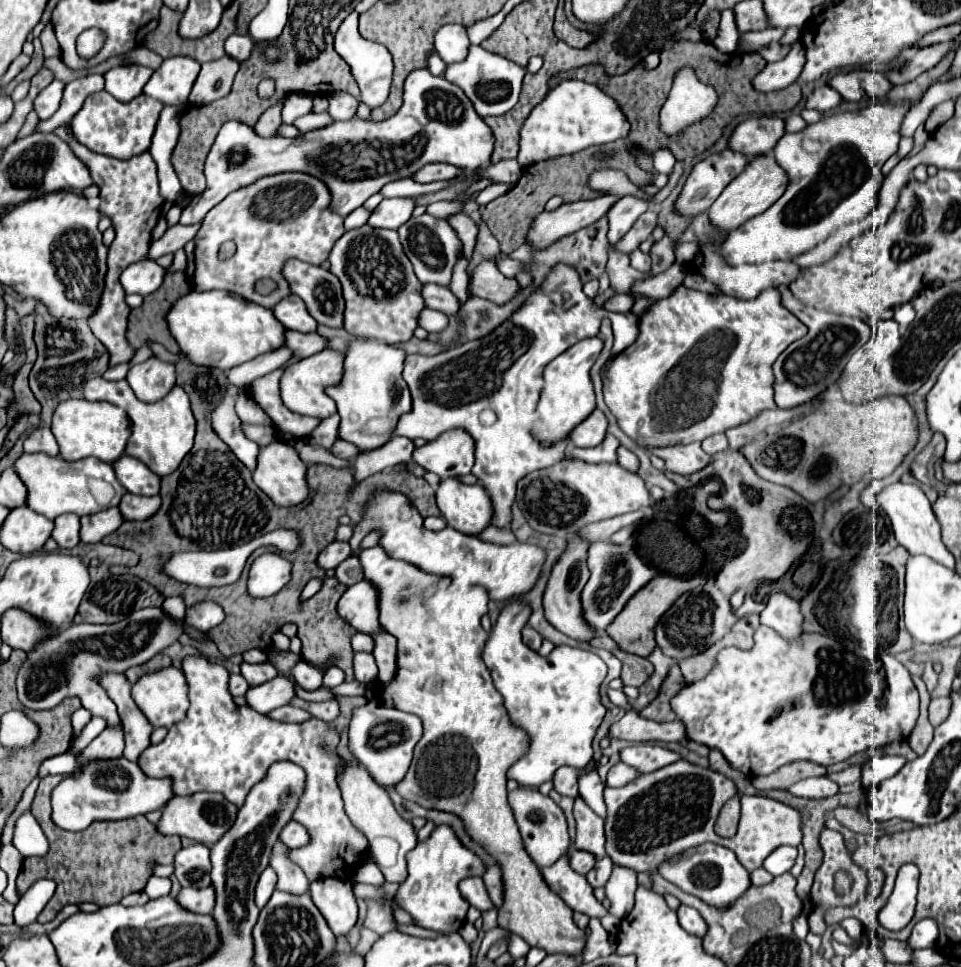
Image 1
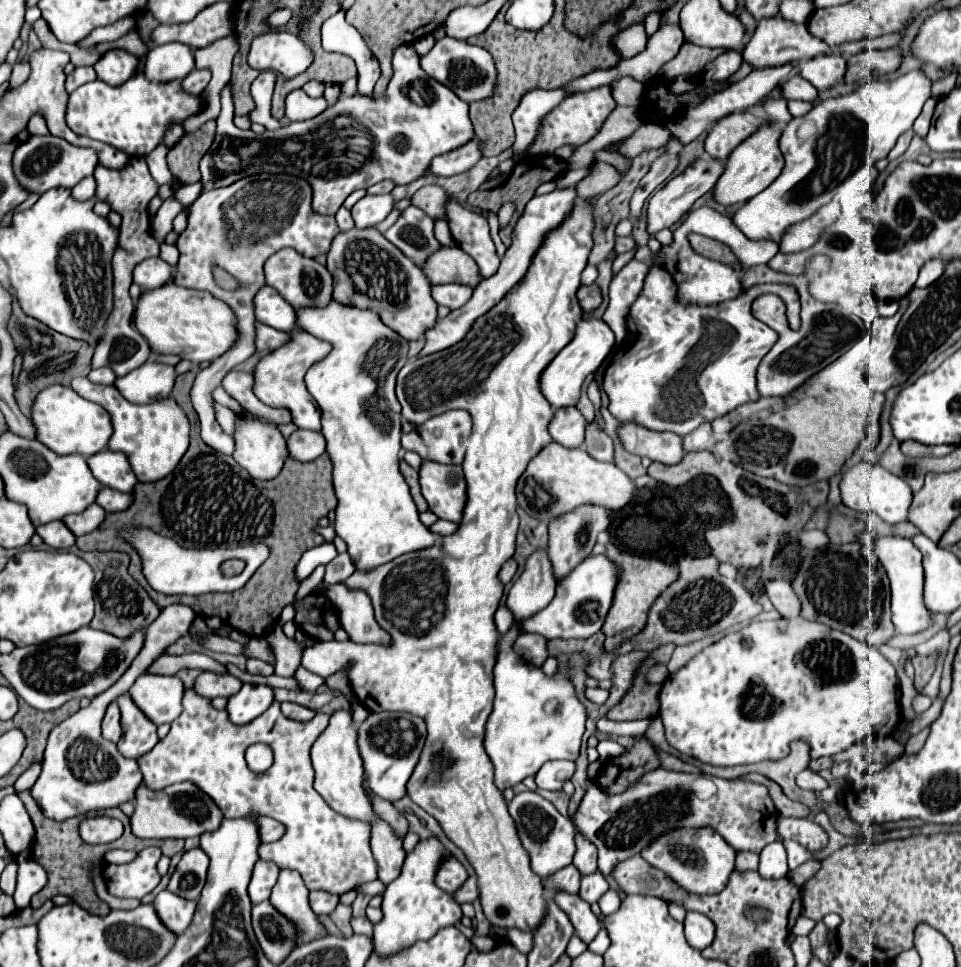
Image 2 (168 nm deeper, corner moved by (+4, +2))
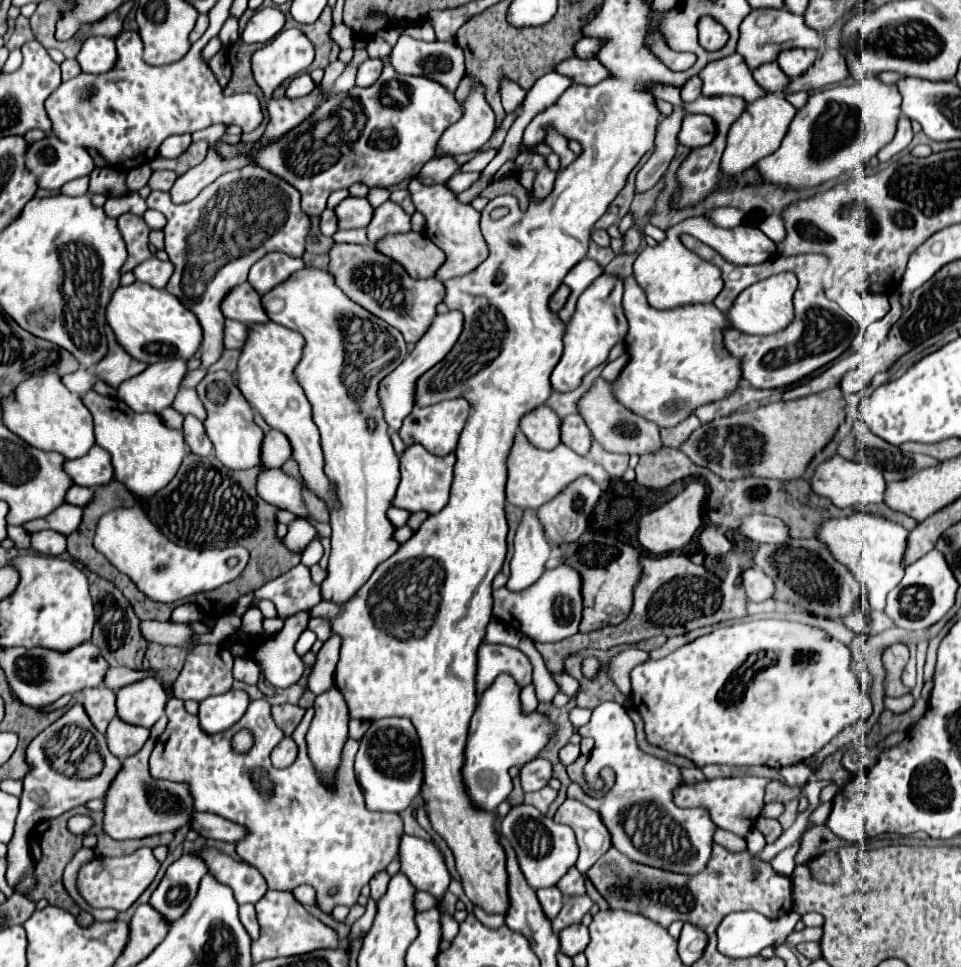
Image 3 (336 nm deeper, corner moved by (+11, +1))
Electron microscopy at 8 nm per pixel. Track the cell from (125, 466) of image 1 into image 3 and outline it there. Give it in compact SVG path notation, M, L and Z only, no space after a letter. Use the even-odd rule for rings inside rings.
M94 445L84 457L66 461L66 473L70 473L72 481L82 487L102 487L114 479L114 467L110 461L110 453Z

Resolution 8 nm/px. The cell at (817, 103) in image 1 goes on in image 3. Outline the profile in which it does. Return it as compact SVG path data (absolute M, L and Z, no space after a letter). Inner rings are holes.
M776 63L774 65L762 65L762 69L754 69L752 75L754 75L756 83L766 93L782 95L786 91L786 87L790 85L790 77L786 77L786 73L782 73L782 69Z

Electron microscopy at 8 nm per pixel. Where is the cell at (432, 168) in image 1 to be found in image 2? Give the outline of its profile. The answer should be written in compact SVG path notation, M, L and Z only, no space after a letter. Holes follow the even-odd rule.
M473 138L469 140L469 144L463 144L453 152L445 152L433 158L429 170L439 176L455 176L455 174L467 172L479 158L481 158L481 144L477 138Z

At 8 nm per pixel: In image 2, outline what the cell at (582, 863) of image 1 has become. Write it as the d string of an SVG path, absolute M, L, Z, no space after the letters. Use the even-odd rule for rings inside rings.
M571 864L559 872L555 872L553 876L545 878L543 880L543 886L545 890L549 890L551 894L557 894L557 892L567 892L567 894L575 894L579 890L579 880L581 880L581 874L577 872L577 868Z

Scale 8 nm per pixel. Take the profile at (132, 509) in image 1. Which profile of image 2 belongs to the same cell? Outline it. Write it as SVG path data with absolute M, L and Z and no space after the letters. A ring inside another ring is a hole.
M101 488L101 492L97 492L97 500L95 500L105 512L121 512L125 508L129 508L131 504L131 494L121 494L113 488Z

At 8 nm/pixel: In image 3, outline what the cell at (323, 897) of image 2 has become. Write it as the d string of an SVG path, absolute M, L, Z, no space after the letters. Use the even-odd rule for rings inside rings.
M300 885L300 887L296 887L296 889L294 889L294 897L296 897L302 905L306 905L306 907L318 907L316 891L314 891L312 887L308 887L308 885Z

